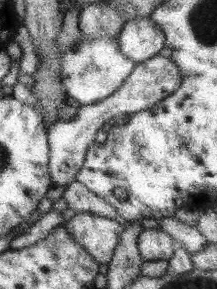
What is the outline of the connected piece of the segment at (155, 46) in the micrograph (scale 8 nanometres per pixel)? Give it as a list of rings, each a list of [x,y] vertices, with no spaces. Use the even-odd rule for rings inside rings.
[[[150,17],[126,21],[117,36],[120,51],[138,64],[158,55],[166,46],[166,36]]]

